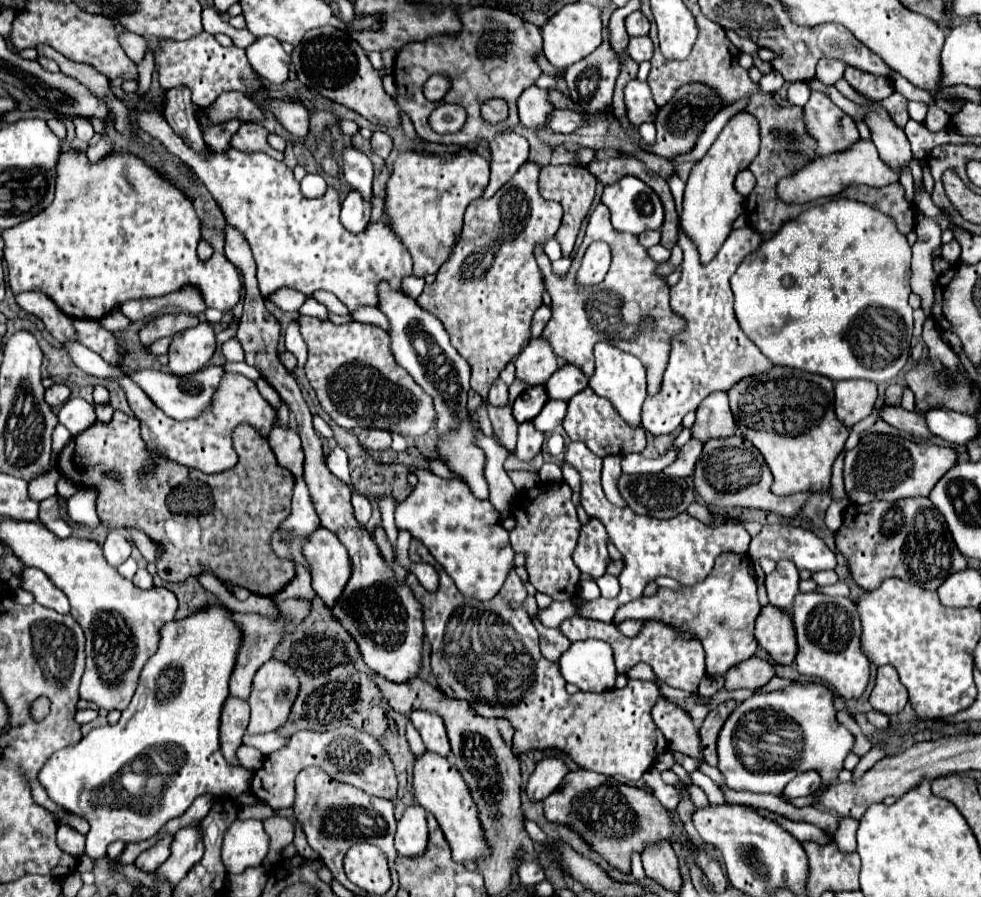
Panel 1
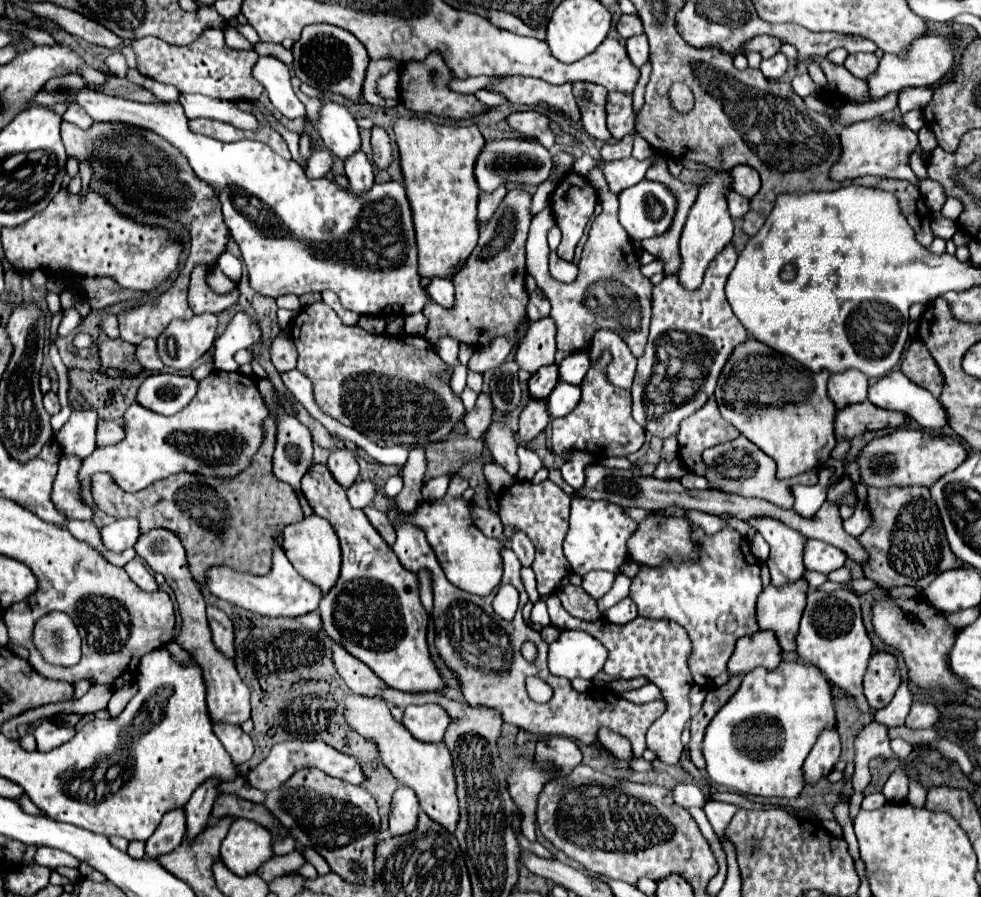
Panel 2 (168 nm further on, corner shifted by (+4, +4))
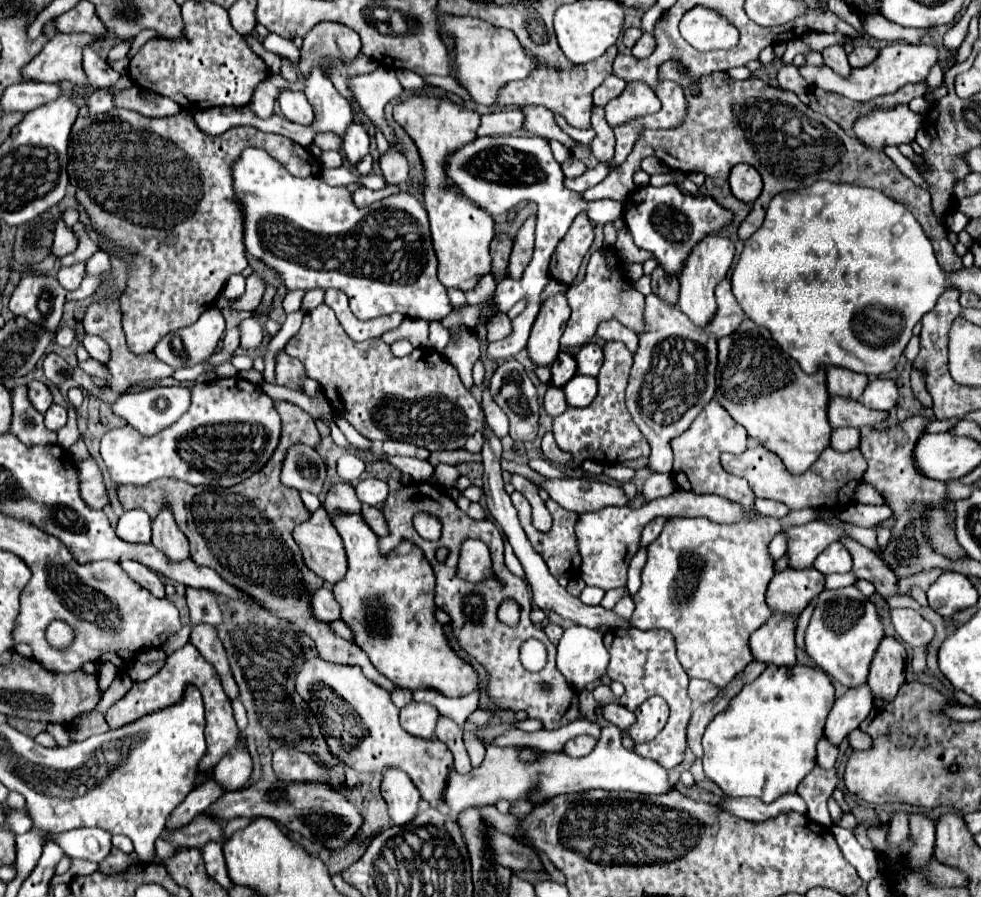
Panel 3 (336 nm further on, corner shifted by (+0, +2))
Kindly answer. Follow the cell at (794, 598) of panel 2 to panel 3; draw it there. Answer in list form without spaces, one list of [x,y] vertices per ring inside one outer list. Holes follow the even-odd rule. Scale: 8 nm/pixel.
[[[783,570],[773,576],[767,588],[767,606],[771,612],[799,616],[811,600],[823,592],[825,576],[817,570]]]

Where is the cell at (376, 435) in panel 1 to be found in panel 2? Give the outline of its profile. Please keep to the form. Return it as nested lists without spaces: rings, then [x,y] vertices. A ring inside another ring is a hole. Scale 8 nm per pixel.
[[[335,450],[329,454],[327,460],[327,468],[331,472],[331,476],[335,478],[335,482],[339,482],[343,488],[349,488],[357,474],[359,474],[359,466],[357,466],[357,454],[353,450]]]

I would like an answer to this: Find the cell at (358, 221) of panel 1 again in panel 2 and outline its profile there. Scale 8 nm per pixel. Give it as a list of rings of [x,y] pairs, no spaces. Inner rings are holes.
[[[357,150],[353,156],[345,160],[345,174],[351,182],[351,192],[359,194],[365,192],[373,184],[373,166],[363,154],[363,150]]]

